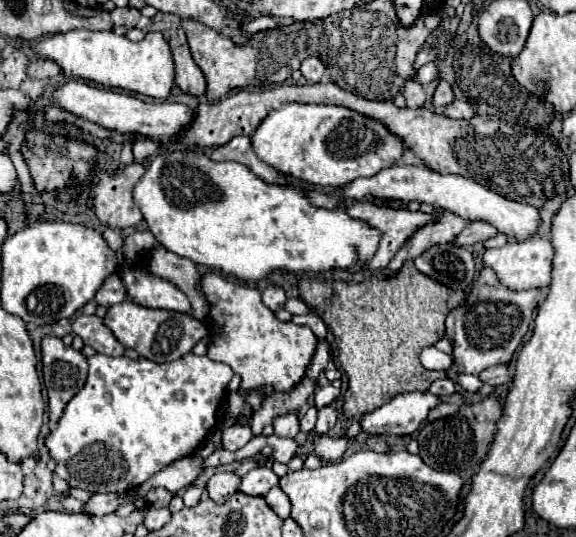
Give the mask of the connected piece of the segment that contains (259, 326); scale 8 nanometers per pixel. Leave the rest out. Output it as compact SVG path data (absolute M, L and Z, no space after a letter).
M208 271L200 279L198 289L210 305L204 319L210 335L206 355L230 365L232 371L242 377L238 393L244 397L252 413L262 407L262 389L266 385L272 385L274 391L288 393L304 379L318 345L316 335L308 327L276 319L274 311L270 311L262 303L260 291L256 287L236 283L234 279L226 279L224 275L218 275L214 271Z

